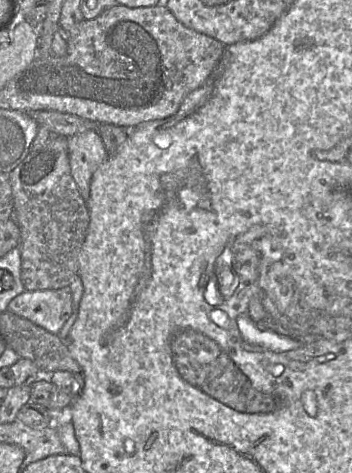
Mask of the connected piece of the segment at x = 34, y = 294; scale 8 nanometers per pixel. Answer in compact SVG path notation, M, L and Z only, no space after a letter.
M69 287L57 290L25 291L11 300L7 311L58 335L72 315L72 293Z

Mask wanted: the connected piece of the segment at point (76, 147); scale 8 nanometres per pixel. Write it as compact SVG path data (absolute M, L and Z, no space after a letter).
M89 130L69 137L68 149L72 177L77 184L81 197L87 202L90 197L90 184L93 174L108 159L110 154L99 133L94 130Z

